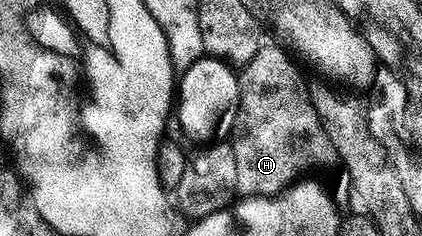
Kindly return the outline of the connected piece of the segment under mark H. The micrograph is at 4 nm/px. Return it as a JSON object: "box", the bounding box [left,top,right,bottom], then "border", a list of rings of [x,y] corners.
{"box":[230,44,338,198],"border":[[[261,44],[258,52],[254,52],[254,60],[247,62],[238,74],[240,100],[235,111],[236,135],[230,138],[230,145],[234,152],[234,164],[238,164],[236,189],[244,196],[261,198],[279,196],[297,179],[307,175],[304,174],[307,170],[312,170],[315,166],[328,166],[332,161],[335,163],[338,158],[334,144],[330,142],[330,137],[324,131],[318,112],[312,103],[309,84],[304,83],[299,68],[292,63],[293,55],[283,45],[280,46]]]}

